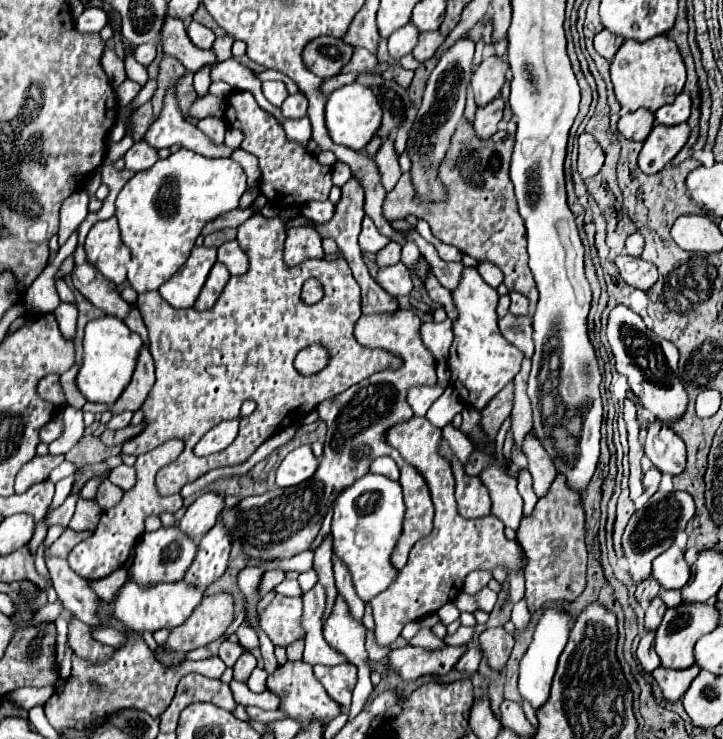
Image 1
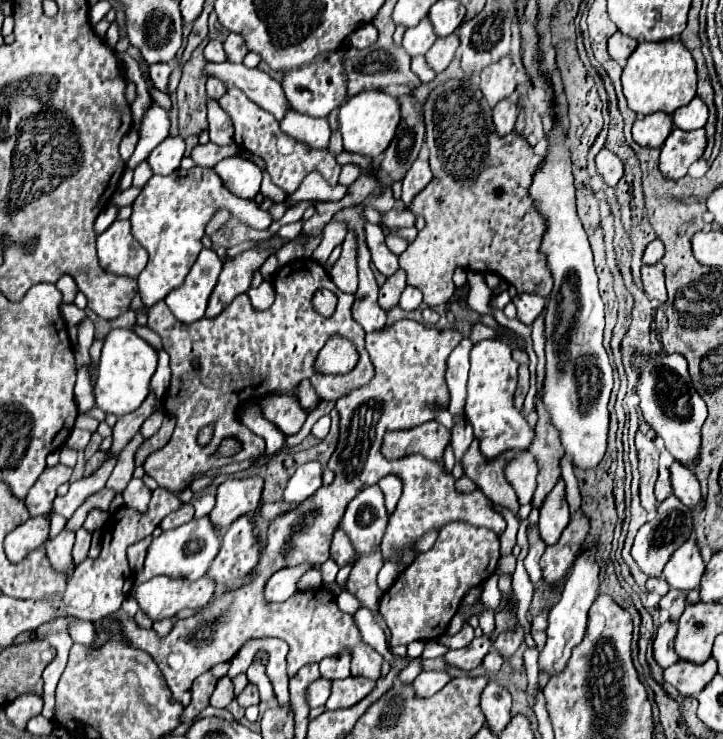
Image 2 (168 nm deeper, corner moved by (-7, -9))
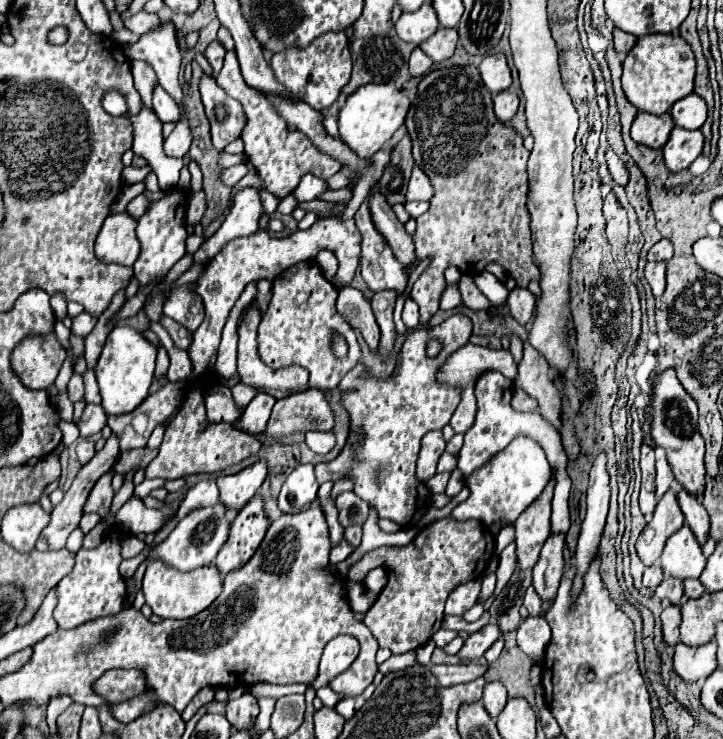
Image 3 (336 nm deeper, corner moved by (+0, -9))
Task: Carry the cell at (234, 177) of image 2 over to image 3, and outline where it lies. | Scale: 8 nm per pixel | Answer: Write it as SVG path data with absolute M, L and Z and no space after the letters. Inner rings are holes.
M242 188L232 196L232 208L218 232L204 240L200 250L194 254L194 262L206 264L212 260L230 240L248 236L258 230L258 218L264 214L258 192L254 188Z

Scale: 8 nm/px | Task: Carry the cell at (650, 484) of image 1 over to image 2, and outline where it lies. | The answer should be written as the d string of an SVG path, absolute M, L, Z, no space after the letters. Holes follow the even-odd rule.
M663 462L663 464L659 466L659 478L657 478L657 484L655 484L657 502L663 502L667 496L673 494L671 478L669 478L669 468L671 468L671 464L667 464L667 462Z

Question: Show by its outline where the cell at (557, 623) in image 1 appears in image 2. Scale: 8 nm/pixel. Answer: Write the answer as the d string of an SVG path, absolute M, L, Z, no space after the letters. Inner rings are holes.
M595 546L587 548L573 564L571 576L565 582L565 590L561 600L553 606L551 614L549 614L549 626L547 626L547 644L543 648L543 652L539 654L539 668L549 672L551 676L555 676L557 672L561 672L561 668L565 668L573 646L577 646L585 634L585 626L587 626L587 612L593 604L593 600L597 598L597 590L599 590L599 564L595 560Z

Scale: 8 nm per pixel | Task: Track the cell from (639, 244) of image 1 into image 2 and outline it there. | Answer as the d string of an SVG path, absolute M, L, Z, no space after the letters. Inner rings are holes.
M657 238L657 240L653 240L653 242L647 246L647 250L645 250L645 254L643 254L643 262L645 262L645 264L657 264L657 262L663 258L663 254L665 254L665 246L663 246L663 242Z

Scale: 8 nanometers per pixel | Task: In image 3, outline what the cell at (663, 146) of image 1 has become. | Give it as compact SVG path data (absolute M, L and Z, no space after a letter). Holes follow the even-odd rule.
M674 128L670 134L670 140L664 144L664 162L670 172L680 172L688 168L702 152L704 136L702 132L686 132L684 128Z

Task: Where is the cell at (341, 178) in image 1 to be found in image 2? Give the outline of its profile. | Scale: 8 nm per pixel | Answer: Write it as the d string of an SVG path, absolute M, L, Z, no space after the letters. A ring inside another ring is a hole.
M309 172L309 176L303 178L301 186L289 196L289 202L297 204L303 200L315 200L315 202L333 202L341 200L345 196L347 188L341 184L331 186L325 178L315 176L315 172Z

